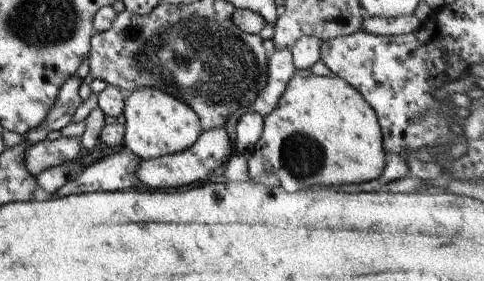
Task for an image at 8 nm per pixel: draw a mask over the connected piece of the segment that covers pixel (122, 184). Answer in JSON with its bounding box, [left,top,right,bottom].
[55,146,143,197]

